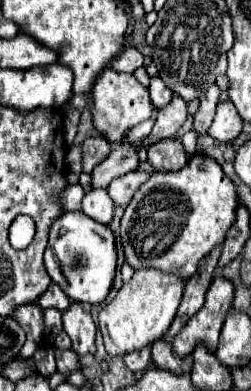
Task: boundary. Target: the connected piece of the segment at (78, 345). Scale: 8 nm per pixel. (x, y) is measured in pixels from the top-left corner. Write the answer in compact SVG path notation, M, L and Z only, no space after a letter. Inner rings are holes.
M72 303L70 309L62 315L62 323L64 323L64 331L72 339L72 349L78 355L96 353L96 343L94 343L96 325L86 307Z

